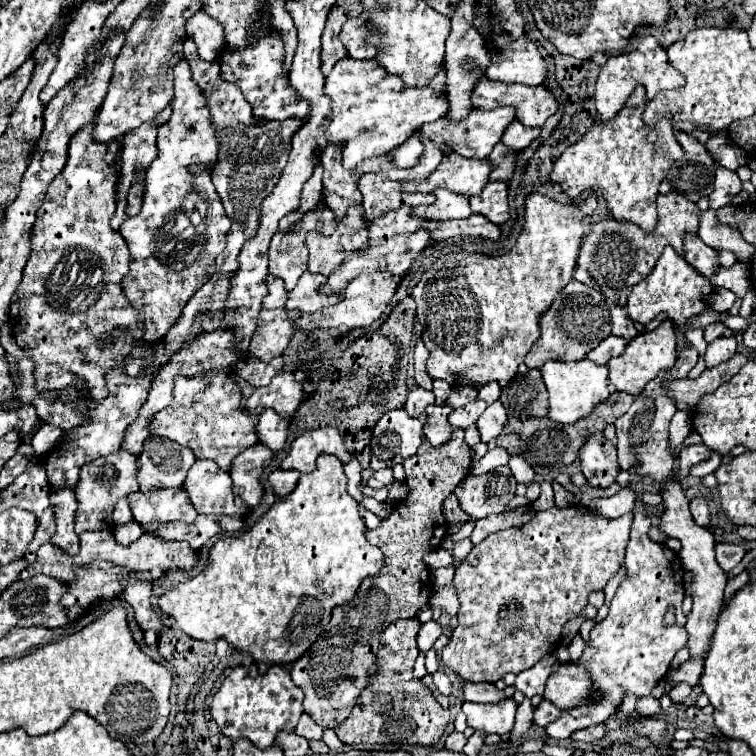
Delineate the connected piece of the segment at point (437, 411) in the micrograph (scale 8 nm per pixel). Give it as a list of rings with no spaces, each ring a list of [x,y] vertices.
[[[433,404],[429,408],[425,408],[427,414],[427,422],[423,426],[423,434],[427,436],[427,440],[431,444],[443,444],[449,440],[453,428],[447,422],[447,414],[453,412],[453,408],[449,404]]]

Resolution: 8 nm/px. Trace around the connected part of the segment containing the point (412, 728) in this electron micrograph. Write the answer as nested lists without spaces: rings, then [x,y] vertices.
[[[407,618],[407,620],[397,620],[385,628],[381,634],[381,644],[377,650],[377,662],[381,666],[381,676],[375,680],[375,688],[365,688],[349,714],[347,720],[343,720],[337,728],[335,734],[343,744],[389,744],[389,742],[401,742],[401,744],[421,744],[421,746],[435,746],[439,744],[441,736],[445,734],[445,728],[449,724],[449,710],[443,708],[431,694],[427,686],[419,682],[419,678],[413,676],[413,662],[419,654],[415,638],[421,622],[417,618]]]

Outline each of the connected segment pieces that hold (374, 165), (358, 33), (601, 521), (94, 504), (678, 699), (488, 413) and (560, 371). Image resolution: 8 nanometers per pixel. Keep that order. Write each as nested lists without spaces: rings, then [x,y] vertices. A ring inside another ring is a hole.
[[[333,142],[325,148],[325,152],[321,156],[321,164],[325,168],[325,172],[323,172],[325,202],[335,212],[337,220],[341,220],[345,216],[347,204],[361,204],[361,194],[357,190],[357,180],[361,174],[377,172],[379,168],[385,168],[385,166],[387,166],[387,170],[395,170],[395,166],[391,166],[391,162],[389,162],[389,156],[371,158],[371,160],[365,160],[359,166],[355,166],[355,170],[345,170],[341,166],[341,152],[339,152],[337,142]]]
[[[361,16],[361,18],[349,18],[345,22],[345,26],[341,30],[341,42],[347,48],[347,52],[349,52],[351,58],[359,58],[359,60],[367,58],[369,60],[369,58],[375,56],[375,48],[363,42],[365,36],[367,36],[365,16]]]
[[[577,504],[577,506],[567,506],[567,508],[551,508],[551,510],[545,510],[545,512],[537,512],[533,514],[533,518],[519,526],[519,528],[509,528],[509,530],[501,530],[501,532],[493,532],[489,534],[481,544],[473,546],[473,550],[469,552],[469,556],[455,568],[455,580],[453,580],[453,586],[457,588],[457,596],[459,596],[459,626],[453,630],[453,636],[449,640],[449,644],[443,648],[441,652],[441,664],[443,668],[459,674],[461,678],[469,680],[469,682],[497,682],[503,678],[503,674],[507,672],[513,672],[513,674],[519,674],[521,670],[527,670],[531,668],[533,664],[537,664],[545,654],[551,652],[551,648],[559,642],[559,636],[561,636],[561,628],[567,620],[575,618],[581,614],[581,610],[587,606],[587,596],[593,592],[593,590],[603,590],[607,580],[617,572],[617,568],[621,566],[621,560],[625,556],[625,546],[627,546],[627,540],[629,540],[629,528],[631,528],[631,518],[633,514],[625,514],[621,518],[615,518],[615,520],[609,520],[609,518],[601,518],[601,516],[595,516],[589,508]]]
[[[117,450],[111,456],[103,456],[85,464],[85,468],[81,468],[79,482],[75,484],[75,496],[79,502],[75,516],[75,532],[83,534],[89,530],[113,528],[111,514],[117,500],[135,490],[139,490],[139,484],[137,484],[137,458],[133,454],[125,450]]]
[[[681,682],[681,684],[677,684],[677,686],[673,686],[673,688],[669,690],[669,696],[671,696],[671,700],[673,700],[675,704],[683,704],[689,694],[691,694],[691,686],[685,684],[685,682]]]
[[[499,400],[493,402],[491,406],[487,406],[485,412],[477,420],[477,428],[481,432],[481,440],[485,444],[491,442],[495,436],[499,436],[499,432],[501,432],[505,422],[507,422],[507,414],[505,414],[505,408],[503,408],[503,404]]]
[[[549,360],[541,368],[541,374],[549,392],[549,418],[559,424],[573,424],[581,420],[595,408],[595,404],[607,400],[607,396],[613,392],[613,386],[607,378],[607,366],[593,364],[591,360]]]

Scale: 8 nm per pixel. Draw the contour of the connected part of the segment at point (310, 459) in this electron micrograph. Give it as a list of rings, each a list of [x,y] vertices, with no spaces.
[[[325,426],[325,428],[317,428],[317,430],[307,430],[299,438],[295,438],[289,454],[281,462],[281,468],[313,472],[315,460],[321,452],[333,454],[341,462],[349,462],[349,458],[351,458],[351,454],[343,446],[343,438],[339,434],[339,430],[333,426]]]

